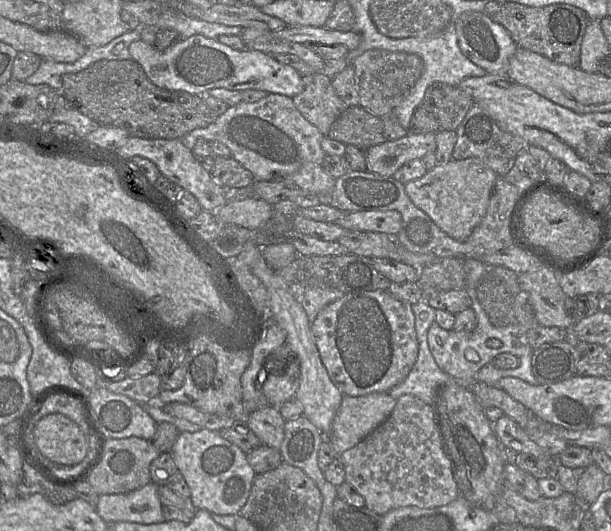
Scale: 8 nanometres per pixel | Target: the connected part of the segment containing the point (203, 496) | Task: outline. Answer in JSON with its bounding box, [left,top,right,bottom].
[171,428,255,515]

